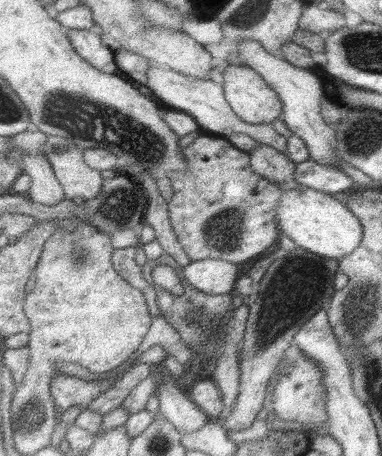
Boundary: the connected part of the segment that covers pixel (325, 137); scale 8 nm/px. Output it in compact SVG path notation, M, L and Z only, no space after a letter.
M244 38L244 42L240 42L238 56L232 62L228 62L228 64L232 64L232 66L248 66L250 70L254 70L264 80L264 84L272 92L276 92L278 100L282 102L280 120L284 122L284 126L288 128L288 132L292 136L298 136L304 142L304 146L308 148L310 160L318 162L322 166L332 164L332 166L338 168L338 160L336 160L338 152L336 152L336 146L334 146L334 142L336 142L334 130L320 116L320 104L322 104L322 98L326 98L326 90L322 88L318 72L290 66L288 62L266 54L256 42L246 40L246 38Z

